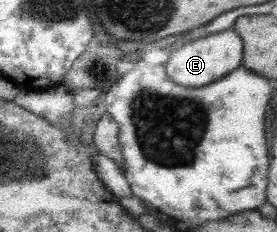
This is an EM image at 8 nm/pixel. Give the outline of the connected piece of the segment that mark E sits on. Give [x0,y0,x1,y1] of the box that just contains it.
[166,30,243,88]

